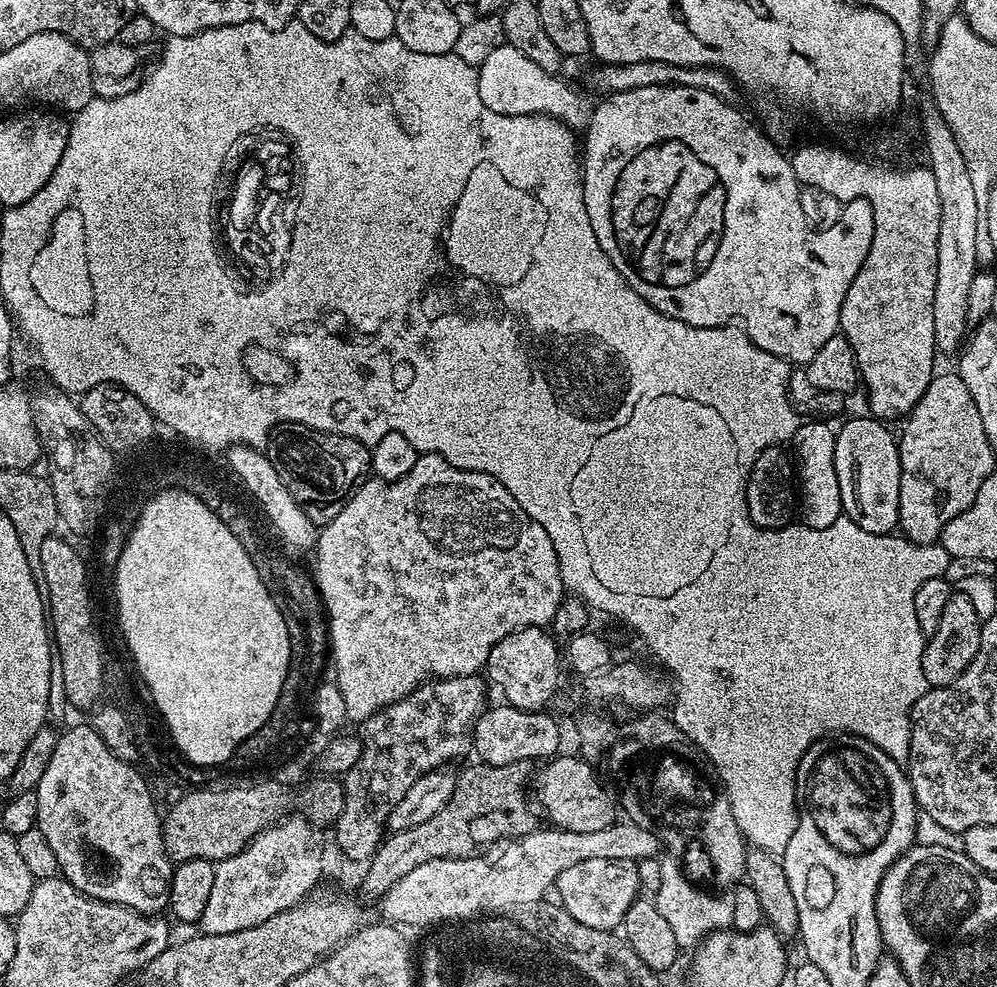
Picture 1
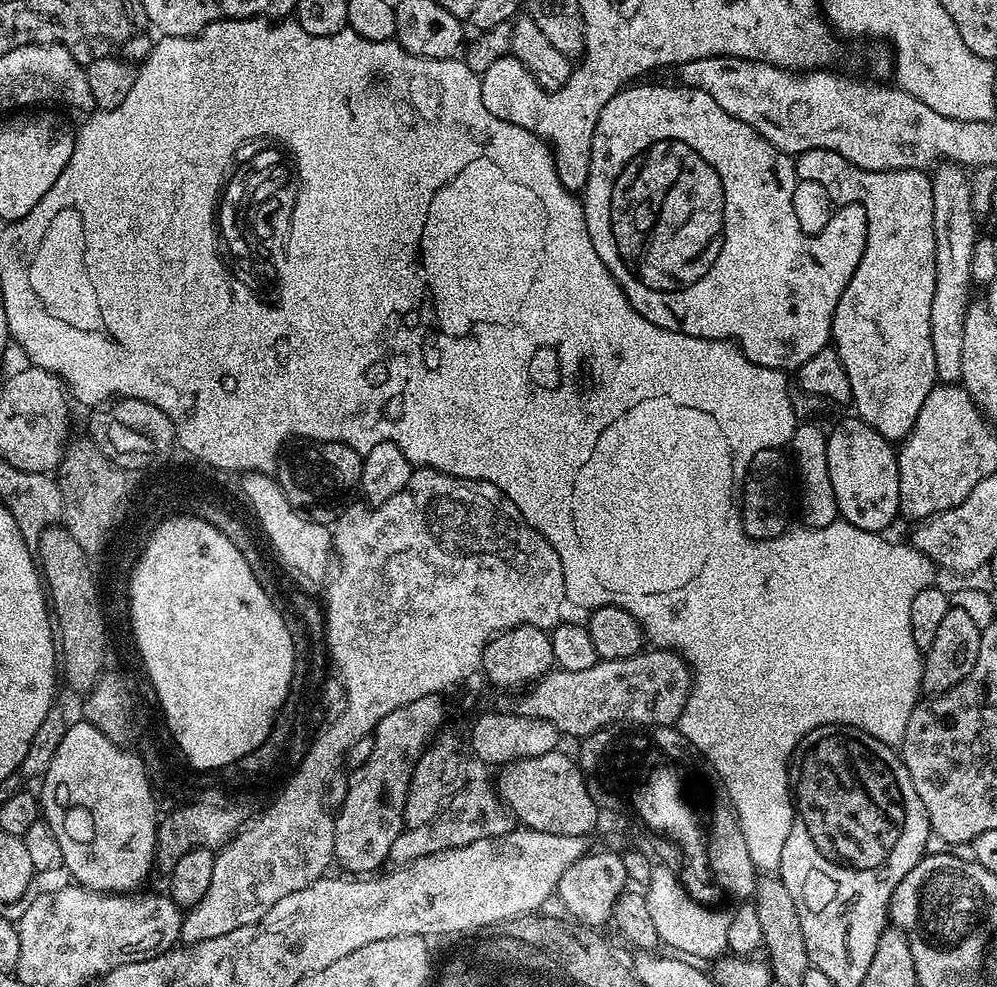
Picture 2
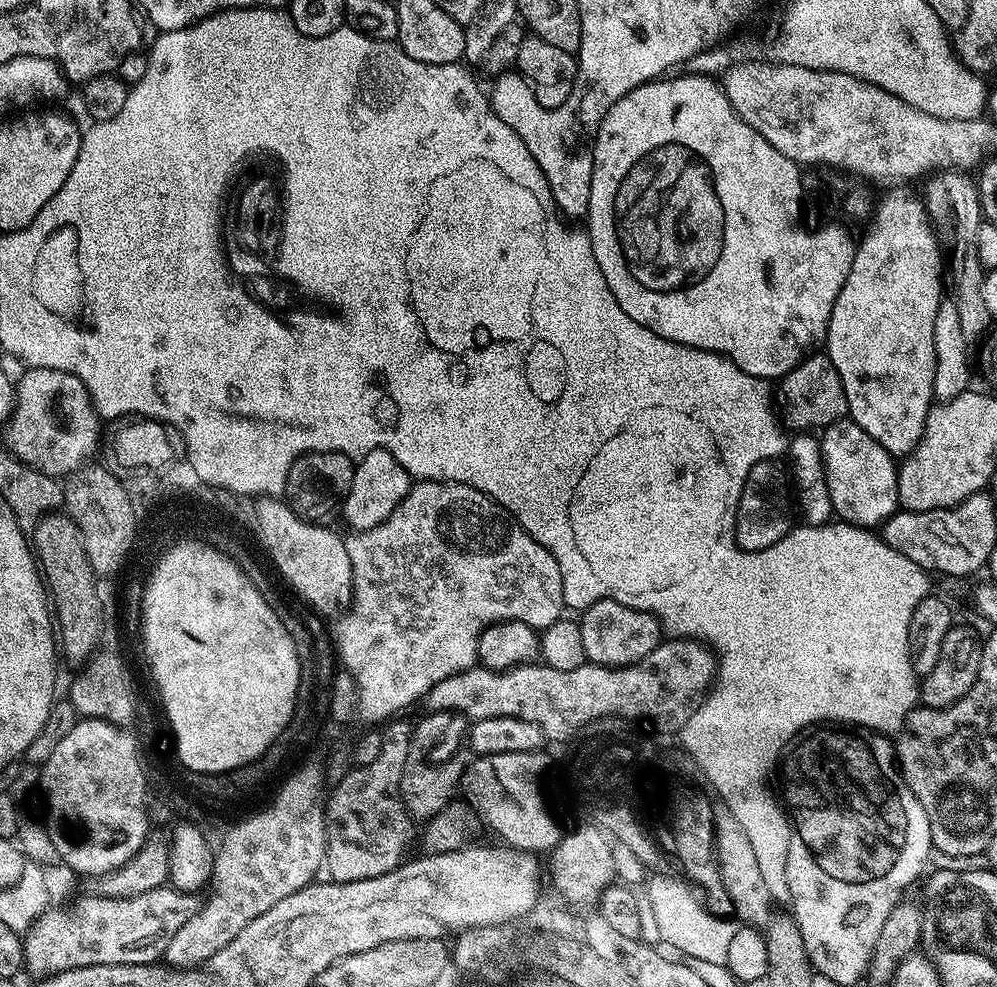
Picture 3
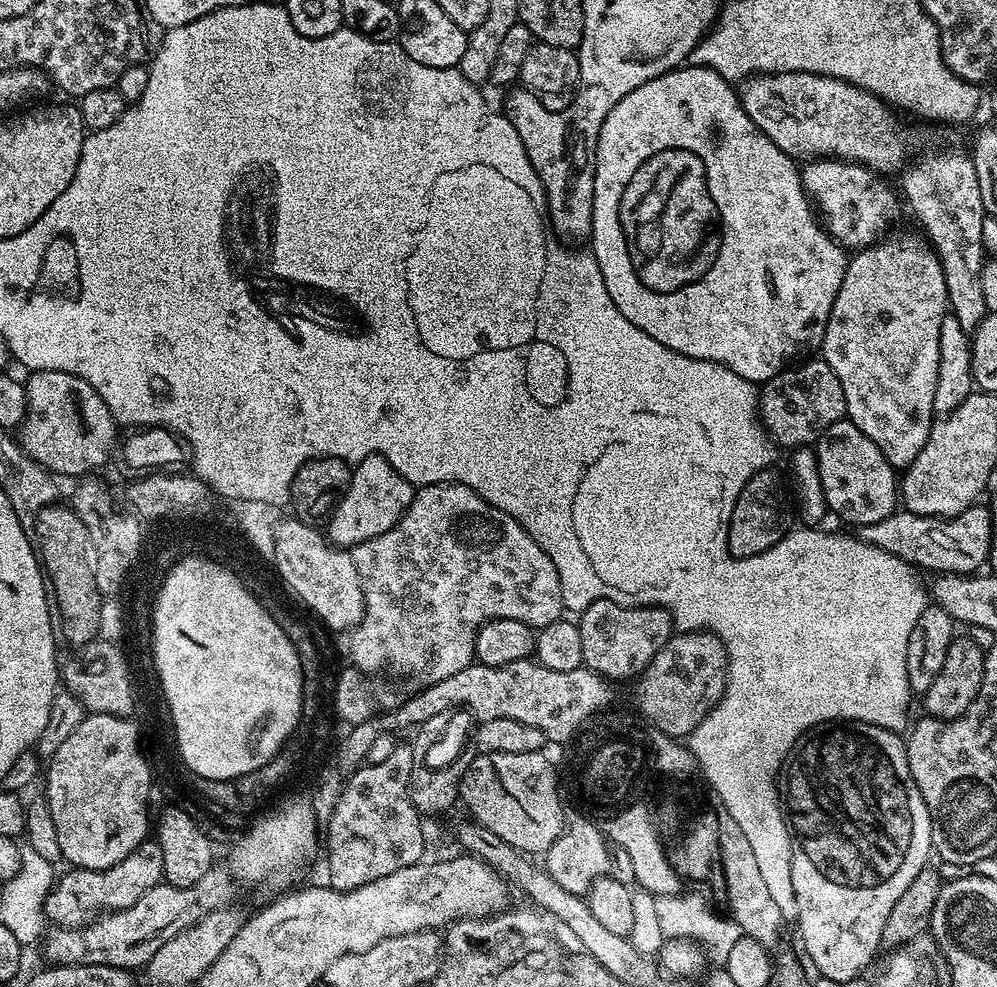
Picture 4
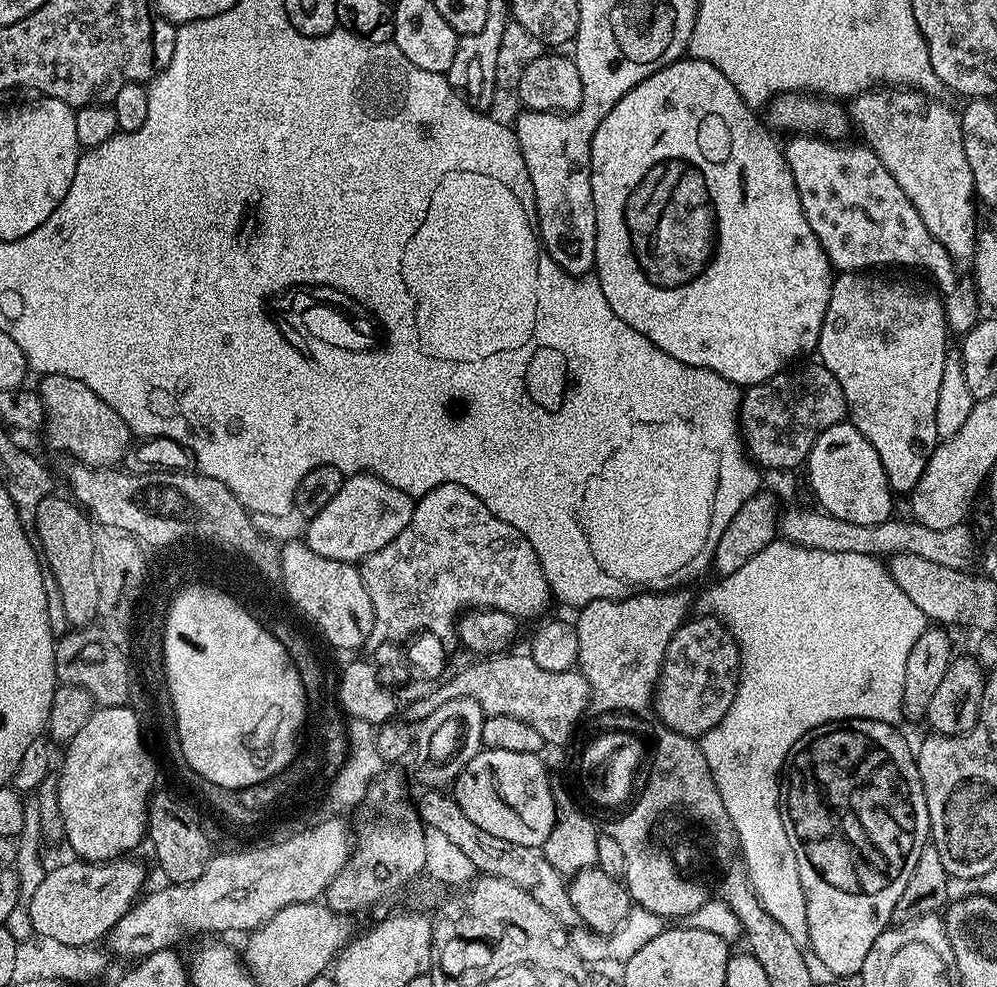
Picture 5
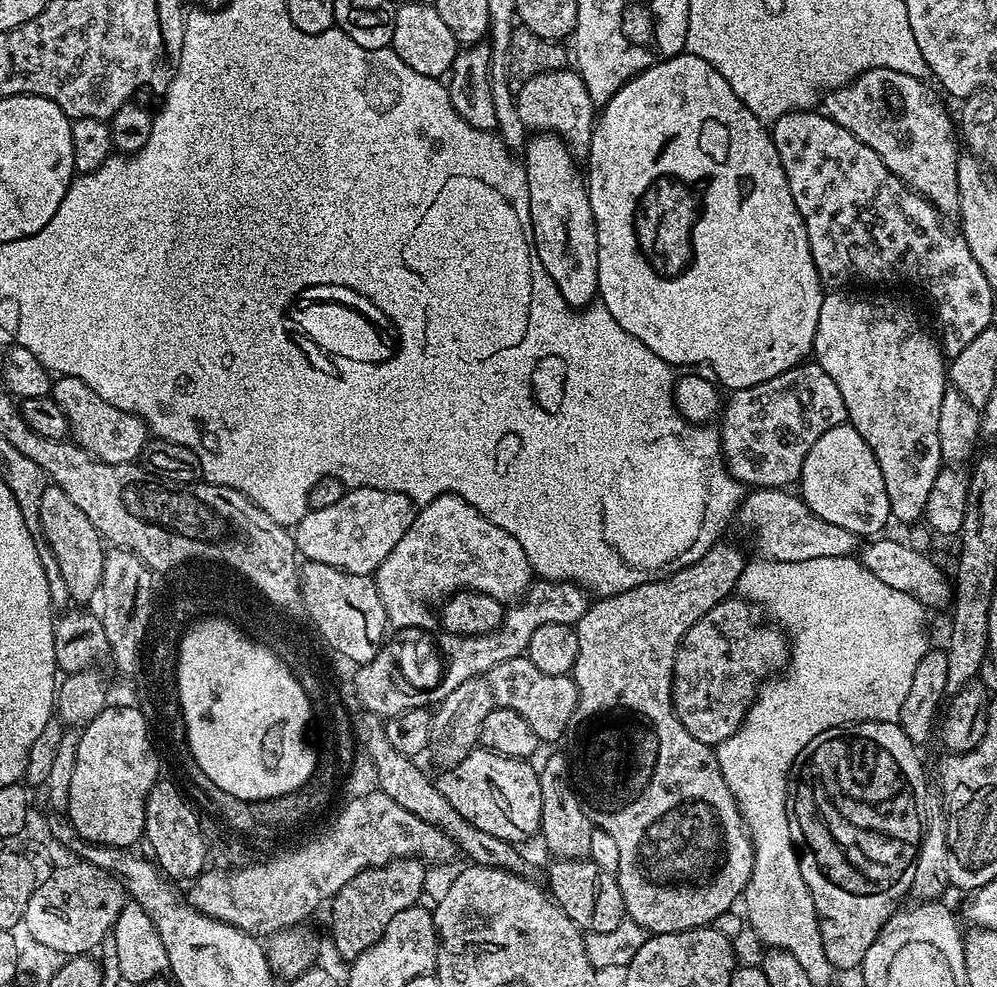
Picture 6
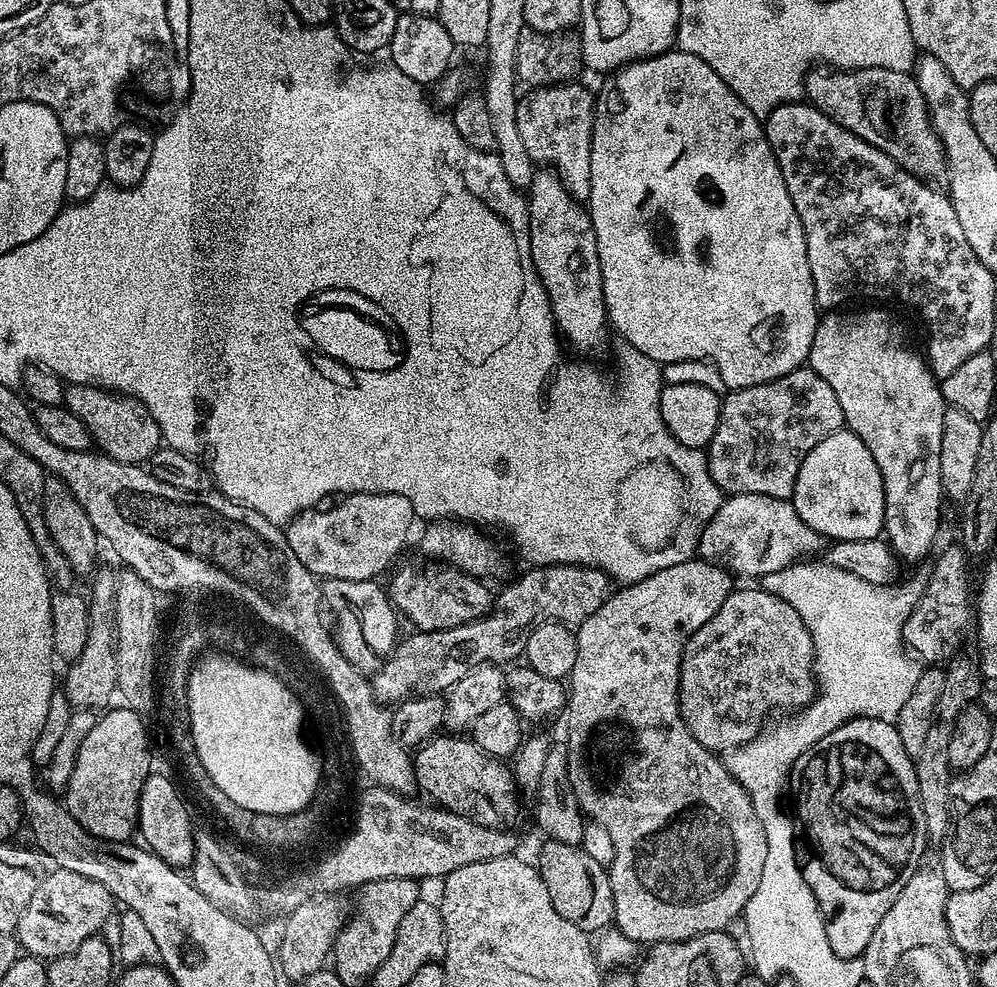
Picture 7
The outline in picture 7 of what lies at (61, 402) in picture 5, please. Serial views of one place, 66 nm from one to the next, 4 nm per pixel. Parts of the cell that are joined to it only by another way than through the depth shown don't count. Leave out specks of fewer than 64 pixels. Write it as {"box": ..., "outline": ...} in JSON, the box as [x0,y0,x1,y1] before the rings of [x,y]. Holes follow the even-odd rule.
{"box":[63,384,162,465],"outline":[[[68,384],[64,389],[63,405],[88,427],[93,445],[119,464],[143,465],[151,461],[162,446],[160,427],[154,422],[154,414],[133,396],[121,396],[92,384]]]}

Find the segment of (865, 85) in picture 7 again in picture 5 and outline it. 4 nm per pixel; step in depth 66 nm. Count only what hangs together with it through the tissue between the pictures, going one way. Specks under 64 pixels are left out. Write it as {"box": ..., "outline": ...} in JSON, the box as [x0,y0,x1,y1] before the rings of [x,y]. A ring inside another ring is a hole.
{"box":[850,86,978,262],"outline":[[[877,86],[851,97],[850,120],[864,135],[863,143],[902,186],[902,194],[914,202],[926,230],[946,246],[953,260],[968,262],[976,252],[978,235],[974,174],[966,162],[959,115],[936,99],[940,98],[911,88]]]}

